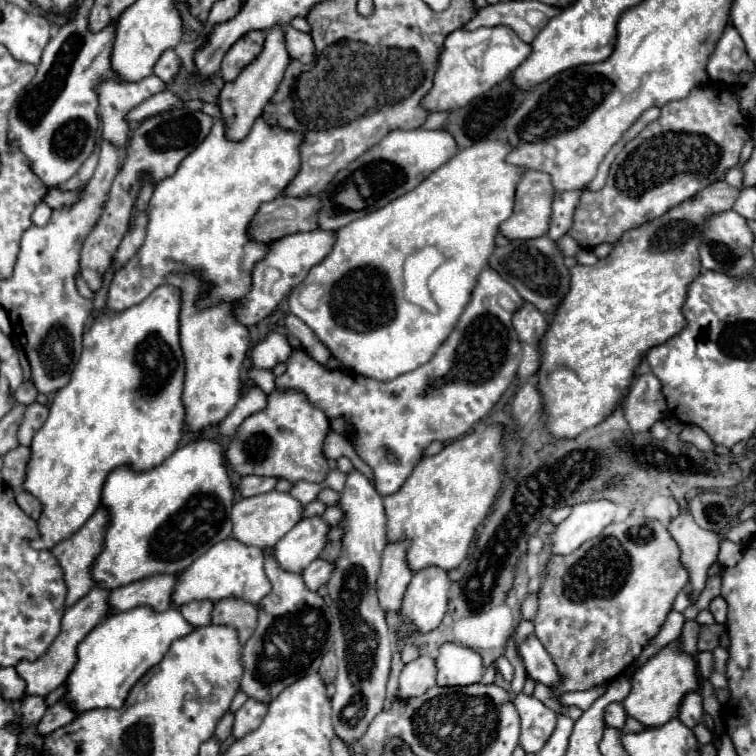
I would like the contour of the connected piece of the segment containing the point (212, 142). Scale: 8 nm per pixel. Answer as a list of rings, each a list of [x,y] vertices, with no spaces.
[[[259,118],[243,142],[231,142],[223,134],[223,122],[215,120],[209,136],[199,144],[199,148],[195,148],[179,164],[173,176],[157,184],[147,206],[145,242],[135,252],[135,256],[115,272],[113,282],[109,286],[107,310],[111,314],[117,314],[129,308],[131,304],[139,304],[157,286],[165,284],[165,278],[169,274],[175,274],[175,272],[193,274],[203,284],[207,284],[207,292],[203,290],[195,300],[195,306],[199,310],[207,306],[217,306],[221,302],[233,302],[245,296],[251,288],[251,270],[255,262],[259,262],[269,250],[269,246],[255,244],[247,238],[247,224],[257,212],[257,208],[263,202],[277,198],[283,192],[283,188],[291,182],[291,178],[297,174],[301,140],[303,136],[281,128],[271,128],[269,124],[265,124],[263,118]]]

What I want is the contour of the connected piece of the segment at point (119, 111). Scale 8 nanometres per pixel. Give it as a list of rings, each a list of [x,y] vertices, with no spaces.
[[[147,76],[133,84],[123,84],[115,80],[101,80],[95,88],[99,98],[99,116],[103,120],[103,138],[115,142],[117,146],[125,146],[129,136],[129,124],[123,116],[149,96],[163,92],[165,82],[157,76]]]

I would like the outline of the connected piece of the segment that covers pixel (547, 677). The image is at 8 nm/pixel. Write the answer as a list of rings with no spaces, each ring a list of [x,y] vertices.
[[[529,634],[519,644],[519,654],[525,662],[529,678],[543,682],[545,686],[555,686],[559,682],[559,674],[555,672],[553,660],[547,656],[547,650],[543,648],[541,640],[535,634]]]

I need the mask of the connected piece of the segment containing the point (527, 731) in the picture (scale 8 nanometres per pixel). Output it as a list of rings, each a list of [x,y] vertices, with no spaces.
[[[519,694],[513,700],[519,718],[521,718],[521,746],[525,752],[539,752],[543,744],[549,740],[551,732],[557,724],[557,714],[539,702],[535,696]]]

